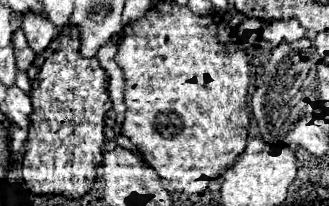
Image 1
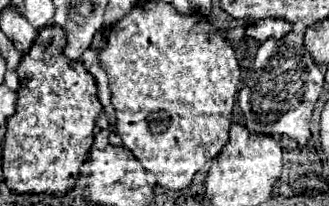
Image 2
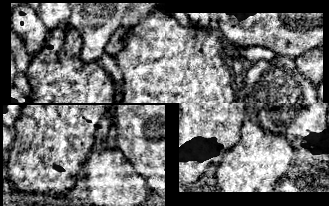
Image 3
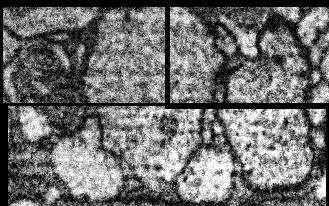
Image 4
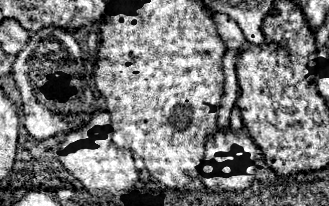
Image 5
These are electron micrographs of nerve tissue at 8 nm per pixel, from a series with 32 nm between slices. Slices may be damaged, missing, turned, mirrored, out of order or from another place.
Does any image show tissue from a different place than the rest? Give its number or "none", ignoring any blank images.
none

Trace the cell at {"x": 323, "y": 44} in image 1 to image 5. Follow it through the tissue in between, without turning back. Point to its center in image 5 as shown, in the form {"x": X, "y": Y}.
{"x": 11, "y": 37}

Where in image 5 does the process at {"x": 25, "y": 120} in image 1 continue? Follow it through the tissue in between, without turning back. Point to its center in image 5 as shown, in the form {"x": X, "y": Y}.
{"x": 328, "y": 88}

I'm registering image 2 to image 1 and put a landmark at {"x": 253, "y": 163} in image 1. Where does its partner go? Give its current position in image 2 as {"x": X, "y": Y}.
{"x": 237, "y": 157}

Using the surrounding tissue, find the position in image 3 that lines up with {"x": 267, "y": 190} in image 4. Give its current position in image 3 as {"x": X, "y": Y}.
{"x": 51, "y": 191}

